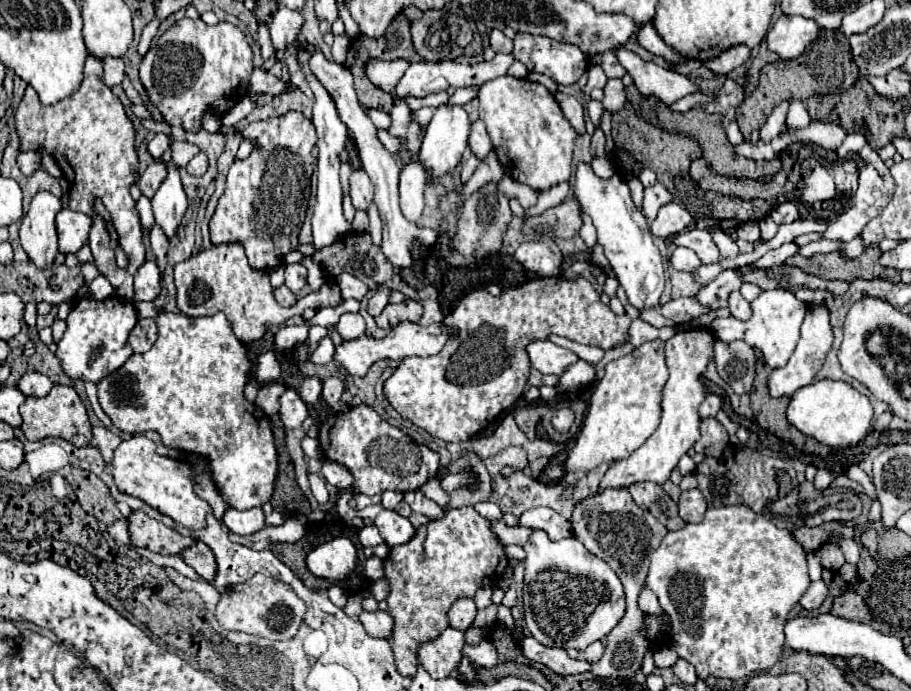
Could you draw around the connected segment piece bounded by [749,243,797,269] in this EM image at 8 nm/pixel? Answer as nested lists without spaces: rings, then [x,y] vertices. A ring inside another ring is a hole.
[[[785,243],[785,245],[777,247],[777,249],[767,251],[761,259],[757,259],[755,263],[751,263],[749,267],[751,269],[771,269],[775,265],[783,265],[785,259],[791,257],[791,255],[795,255],[795,253],[797,253],[797,245],[795,243]]]

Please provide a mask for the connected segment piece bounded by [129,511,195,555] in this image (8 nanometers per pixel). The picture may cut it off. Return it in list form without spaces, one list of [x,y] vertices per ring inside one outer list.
[[[133,511],[129,517],[129,531],[135,547],[145,547],[161,555],[181,555],[187,547],[195,545],[195,539],[179,535],[175,529],[169,529],[161,521],[147,517],[143,511]]]

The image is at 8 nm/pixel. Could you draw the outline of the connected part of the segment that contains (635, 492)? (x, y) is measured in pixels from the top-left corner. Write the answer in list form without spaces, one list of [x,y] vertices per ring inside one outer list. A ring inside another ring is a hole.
[[[649,481],[633,483],[629,487],[629,493],[641,509],[647,509],[651,515],[655,515],[669,531],[677,531],[685,525],[685,521],[677,513],[677,503],[663,491],[661,485]]]

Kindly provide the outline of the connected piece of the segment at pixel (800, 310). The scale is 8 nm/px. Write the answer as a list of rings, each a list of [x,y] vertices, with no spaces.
[[[773,289],[763,291],[753,301],[753,315],[749,321],[739,321],[735,317],[727,319],[715,319],[711,323],[711,333],[721,341],[735,341],[741,339],[749,343],[753,349],[759,349],[765,355],[765,363],[769,367],[783,367],[787,365],[797,341],[799,341],[799,327],[803,323],[803,317],[807,313],[807,305],[799,299],[795,299],[793,293],[785,289]]]

